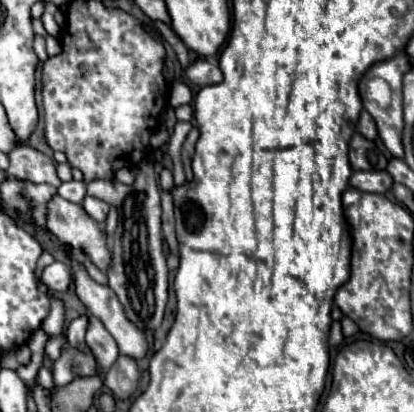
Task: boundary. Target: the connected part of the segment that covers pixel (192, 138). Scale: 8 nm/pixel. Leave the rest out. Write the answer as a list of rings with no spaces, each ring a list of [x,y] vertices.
[[[193,128],[185,142],[183,142],[183,148],[181,148],[181,162],[183,162],[183,168],[185,168],[185,176],[187,180],[193,180],[193,170],[191,170],[191,158],[193,158],[193,152],[195,152],[195,142],[199,138],[199,128]]]

